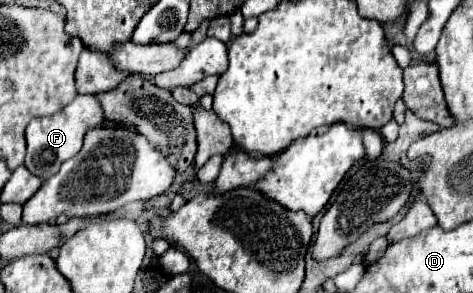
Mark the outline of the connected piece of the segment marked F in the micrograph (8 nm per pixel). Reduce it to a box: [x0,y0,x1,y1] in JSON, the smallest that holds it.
[24,96,104,180]

